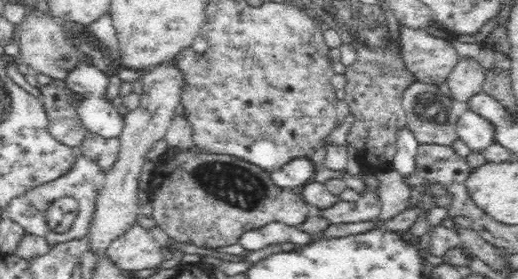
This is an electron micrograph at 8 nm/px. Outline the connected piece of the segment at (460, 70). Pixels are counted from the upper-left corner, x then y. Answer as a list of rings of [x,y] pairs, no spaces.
[[[460,56],[446,81],[452,99],[466,104],[470,97],[483,92],[485,73],[486,70],[477,59]]]

